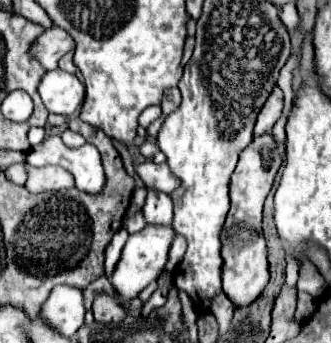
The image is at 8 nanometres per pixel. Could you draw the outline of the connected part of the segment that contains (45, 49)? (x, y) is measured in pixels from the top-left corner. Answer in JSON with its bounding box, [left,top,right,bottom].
[32,25,76,71]

